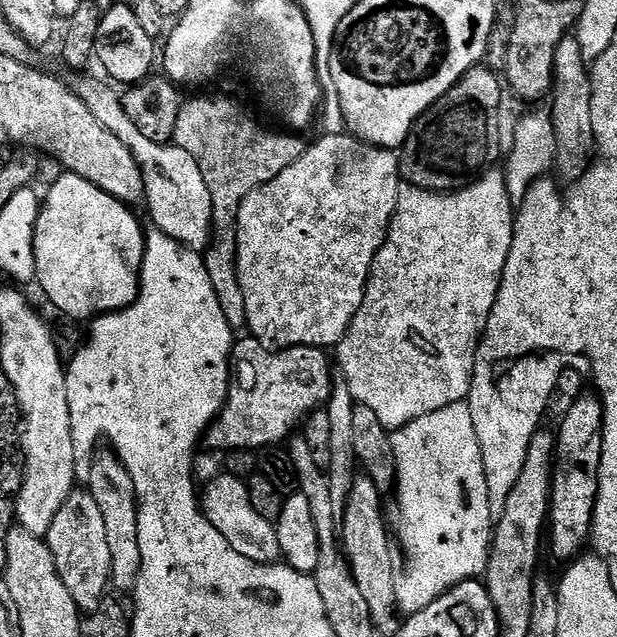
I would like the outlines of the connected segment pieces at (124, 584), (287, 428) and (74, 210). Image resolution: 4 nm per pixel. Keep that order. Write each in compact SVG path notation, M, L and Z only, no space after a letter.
M111 450L97 451L87 468L86 488L98 502L102 513L102 523L106 525L106 542L110 545L112 584L120 592L131 593L136 587L142 570L142 546L138 546L138 510L136 509L134 478L130 478L124 463Z
M255 338L247 339L233 343L228 400L206 433L206 444L208 440L220 454L283 445L291 432L297 431L311 412L323 409L331 397L334 368L328 365L325 349L298 346L273 350Z
M64 172L43 197L34 234L35 283L44 296L64 316L72 320L91 321L107 312L121 312L138 298L140 271L144 265L145 229L133 209L118 198L106 194L94 184L73 172Z

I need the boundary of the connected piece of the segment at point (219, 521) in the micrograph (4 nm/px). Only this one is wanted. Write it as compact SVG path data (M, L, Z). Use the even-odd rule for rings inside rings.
M219 474L208 484L208 489L202 492L202 507L204 517L216 527L218 534L238 550L246 558L250 558L259 564L274 564L281 559L282 549L278 542L276 525L267 521L254 510L250 500L250 490L245 481L236 476Z

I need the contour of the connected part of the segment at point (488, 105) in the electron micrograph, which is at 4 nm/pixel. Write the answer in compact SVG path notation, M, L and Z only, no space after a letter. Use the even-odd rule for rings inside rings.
M487 66L471 68L447 94L416 119L399 153L400 175L405 185L451 194L469 188L495 165L492 163L499 156L501 159L500 99L505 89L501 77L499 80L496 76L499 75Z

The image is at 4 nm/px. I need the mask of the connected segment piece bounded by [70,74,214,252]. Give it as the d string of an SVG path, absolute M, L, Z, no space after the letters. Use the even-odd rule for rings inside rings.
M78 74L73 77L75 79L70 82L72 92L82 99L90 114L93 114L110 134L117 136L126 145L139 163L143 172L145 205L149 208L153 227L190 249L205 251L214 238L213 202L198 162L182 147L170 142L158 144L140 134L138 126L126 115L121 93L116 92L108 83L88 75Z

